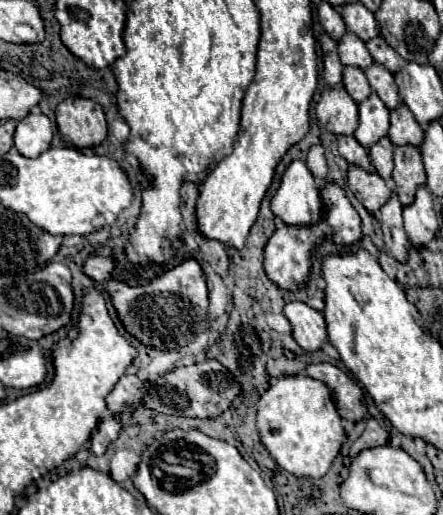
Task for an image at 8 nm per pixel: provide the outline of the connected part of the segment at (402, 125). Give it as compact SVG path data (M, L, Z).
M399 104L399 108L391 110L391 128L389 138L395 146L421 146L423 142L423 128L415 122L411 110L405 104Z

